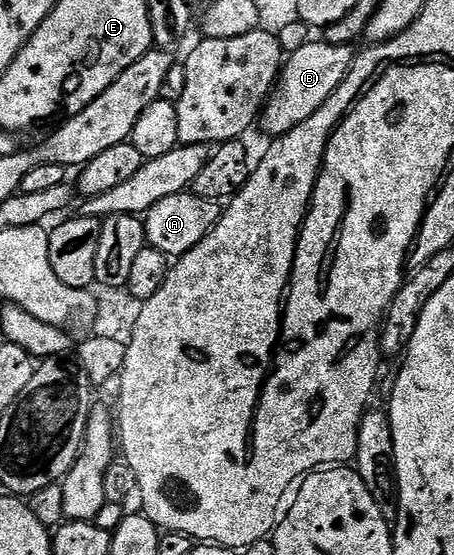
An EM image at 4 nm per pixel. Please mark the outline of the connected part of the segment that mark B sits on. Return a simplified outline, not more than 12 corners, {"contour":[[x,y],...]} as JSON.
{"contour":[[310,40],[290,53],[257,122],[278,138],[330,98],[352,45]]}

